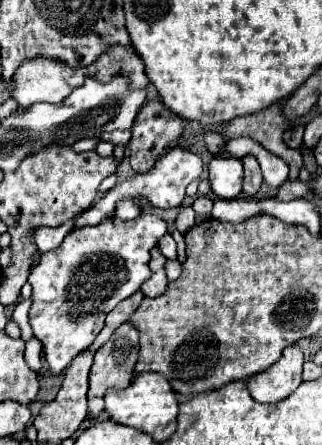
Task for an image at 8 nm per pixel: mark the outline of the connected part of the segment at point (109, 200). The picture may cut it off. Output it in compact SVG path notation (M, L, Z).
M173 147L171 151L167 151L151 171L147 173L141 173L137 175L135 179L131 181L123 181L119 185L115 185L101 201L97 201L93 207L89 207L89 211L83 211L77 219L75 219L75 229L81 229L81 227L87 227L87 225L97 225L101 223L103 219L109 219L113 217L113 209L117 205L119 199L131 199L135 195L141 195L141 197L147 197L155 207L161 207L161 209L171 209L171 207L181 207L181 201L185 197L185 187L199 179L203 175L203 161L197 153L189 151L189 149L183 149L183 147Z

